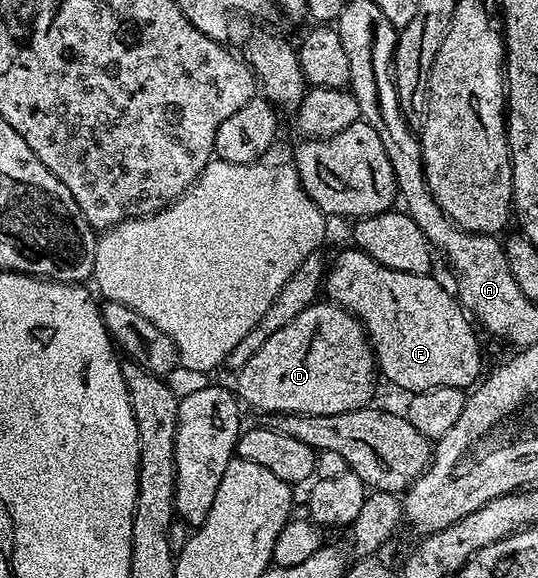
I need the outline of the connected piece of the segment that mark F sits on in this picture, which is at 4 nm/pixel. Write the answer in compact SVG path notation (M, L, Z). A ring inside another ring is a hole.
M350 250L336 261L335 269L326 276L325 287L331 290L334 302L355 312L365 322L382 378L384 375L389 382L404 387L407 393L427 391L431 387L470 388L480 378L483 355L479 352L479 339L471 328L472 320L456 296L450 290L447 292L434 274L418 275L389 269L370 259L364 251Z

